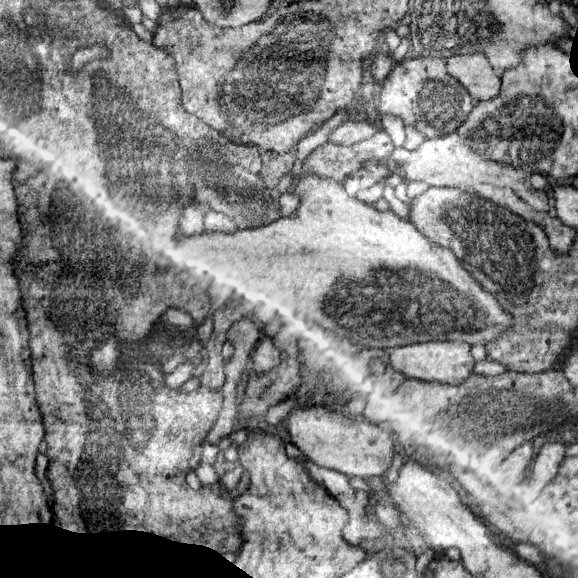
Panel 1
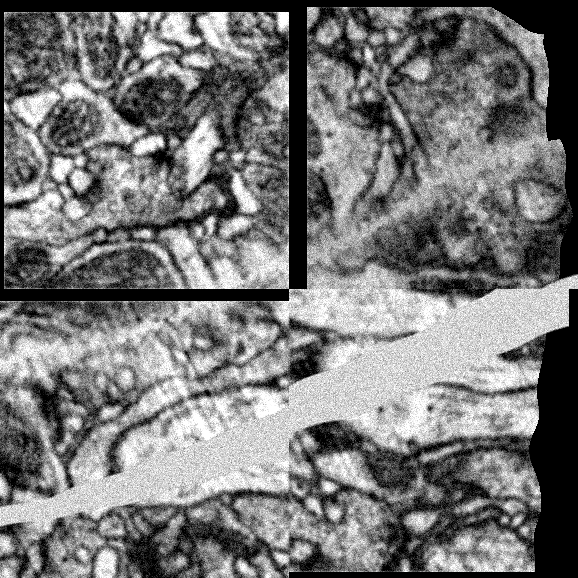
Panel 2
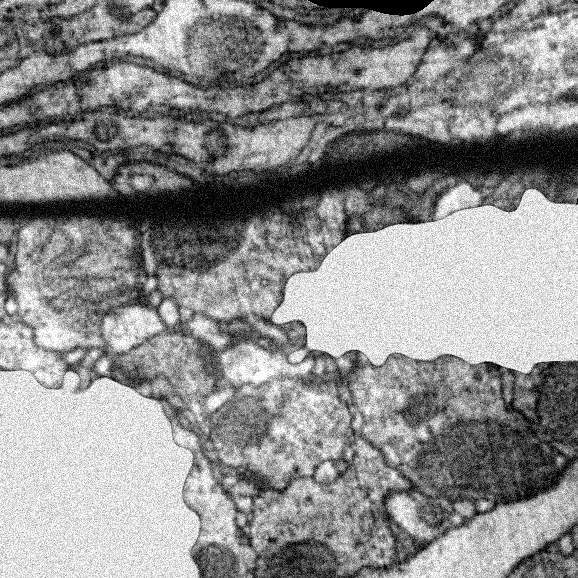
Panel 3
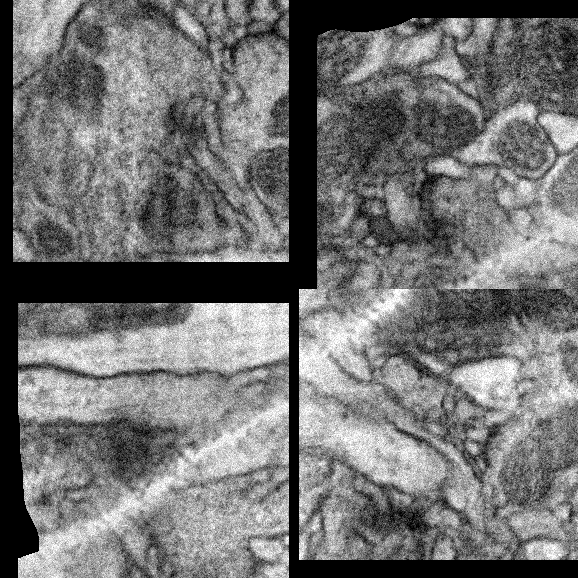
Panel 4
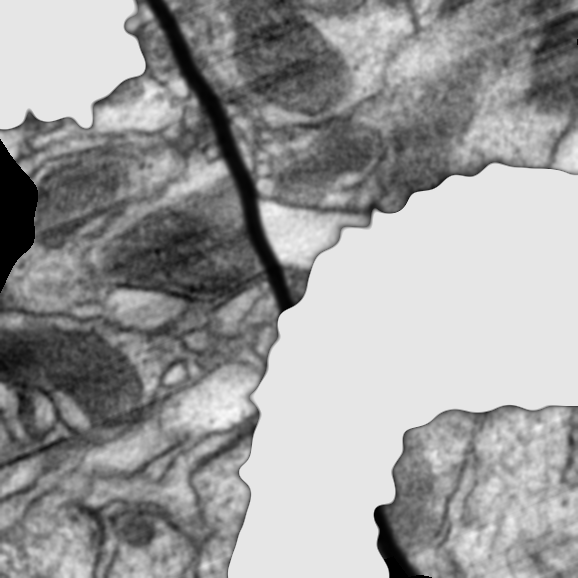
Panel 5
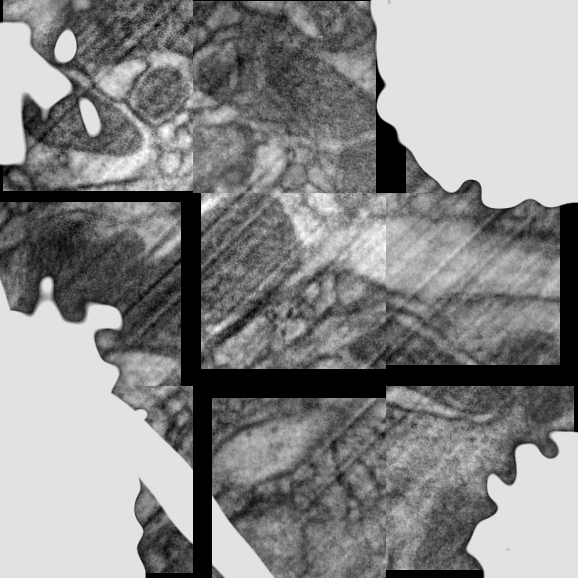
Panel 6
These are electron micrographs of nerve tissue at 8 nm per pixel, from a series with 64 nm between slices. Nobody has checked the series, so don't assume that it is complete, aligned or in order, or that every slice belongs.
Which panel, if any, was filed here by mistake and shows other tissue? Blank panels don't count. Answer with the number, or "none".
3

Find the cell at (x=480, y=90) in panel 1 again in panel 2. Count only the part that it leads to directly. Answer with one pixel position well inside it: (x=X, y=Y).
(x=33, y=109)

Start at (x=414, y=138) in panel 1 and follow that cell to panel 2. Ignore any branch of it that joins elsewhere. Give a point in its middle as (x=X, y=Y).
(x=61, y=166)

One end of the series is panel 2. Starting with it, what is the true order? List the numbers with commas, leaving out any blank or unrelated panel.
2, 4, 6, 5, 1

